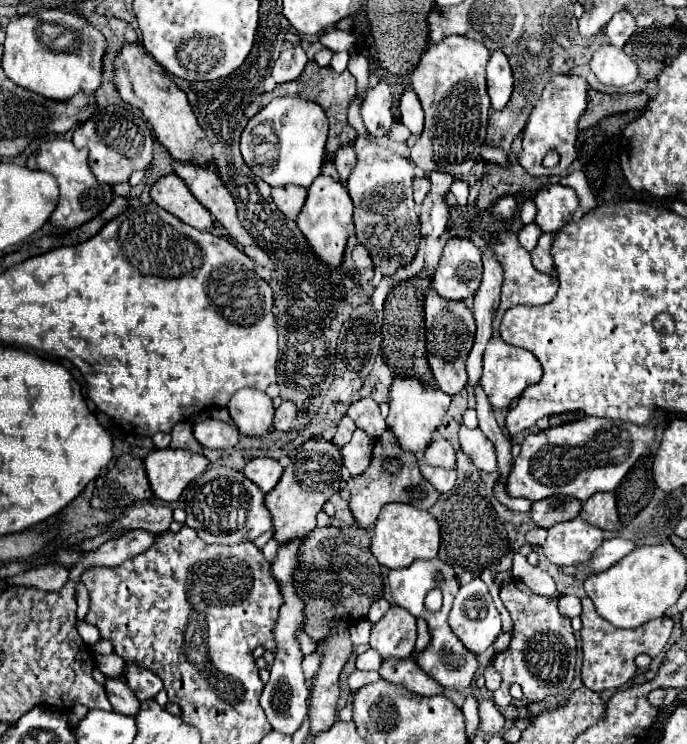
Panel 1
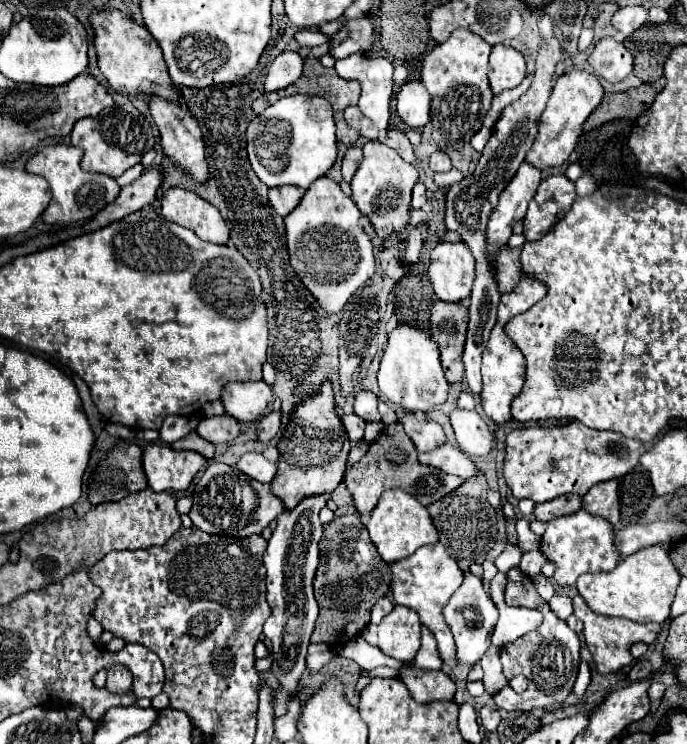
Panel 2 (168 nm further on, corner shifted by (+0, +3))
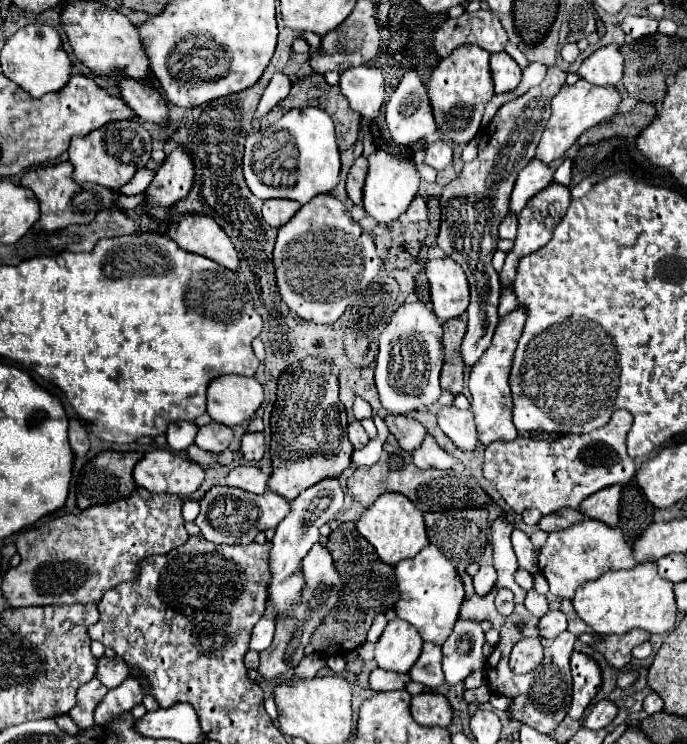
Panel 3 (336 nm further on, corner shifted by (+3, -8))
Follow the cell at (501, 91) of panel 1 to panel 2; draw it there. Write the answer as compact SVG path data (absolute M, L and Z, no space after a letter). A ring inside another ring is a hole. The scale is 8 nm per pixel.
M495 45L489 55L489 83L493 93L517 87L527 75L523 55L509 45Z

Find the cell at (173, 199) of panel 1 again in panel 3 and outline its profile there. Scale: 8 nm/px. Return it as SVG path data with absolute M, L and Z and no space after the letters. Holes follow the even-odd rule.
M182 214L176 222L170 222L168 236L186 252L202 254L224 268L238 270L238 252L216 220L206 214Z

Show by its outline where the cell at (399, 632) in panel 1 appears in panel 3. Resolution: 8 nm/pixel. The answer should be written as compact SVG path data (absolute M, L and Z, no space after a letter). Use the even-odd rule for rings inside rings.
M394 618L384 628L380 640L376 642L376 664L382 670L392 670L406 674L422 652L422 638L412 628L412 624Z

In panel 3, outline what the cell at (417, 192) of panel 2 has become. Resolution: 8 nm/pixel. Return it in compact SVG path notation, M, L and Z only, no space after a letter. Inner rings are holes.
M420 194L412 200L412 204L408 206L406 210L406 215L410 218L410 222L420 222L426 220L428 216L428 208L426 208L426 201Z

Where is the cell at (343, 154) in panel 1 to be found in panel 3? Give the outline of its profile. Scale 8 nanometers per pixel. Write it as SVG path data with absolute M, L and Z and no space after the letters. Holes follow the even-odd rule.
M364 156L356 158L350 172L348 172L348 178L346 178L346 192L348 192L348 198L354 202L354 204L362 204L362 186L364 186L364 178L366 178L366 170L368 170L368 162Z

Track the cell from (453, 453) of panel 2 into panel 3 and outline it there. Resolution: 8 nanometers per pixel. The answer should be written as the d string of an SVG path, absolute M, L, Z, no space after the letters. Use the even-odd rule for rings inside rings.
M428 434L426 440L422 442L422 446L412 452L414 464L420 470L428 470L428 468L436 468L436 470L454 470L458 460L454 456L448 456L448 452L444 452L436 440L432 440L432 436Z

